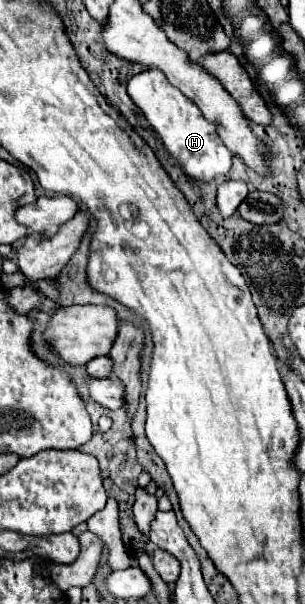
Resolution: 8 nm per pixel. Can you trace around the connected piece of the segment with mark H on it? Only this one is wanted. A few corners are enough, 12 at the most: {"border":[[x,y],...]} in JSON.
{"border":[[163,71],[127,93],[189,177],[227,177],[233,153]]}

